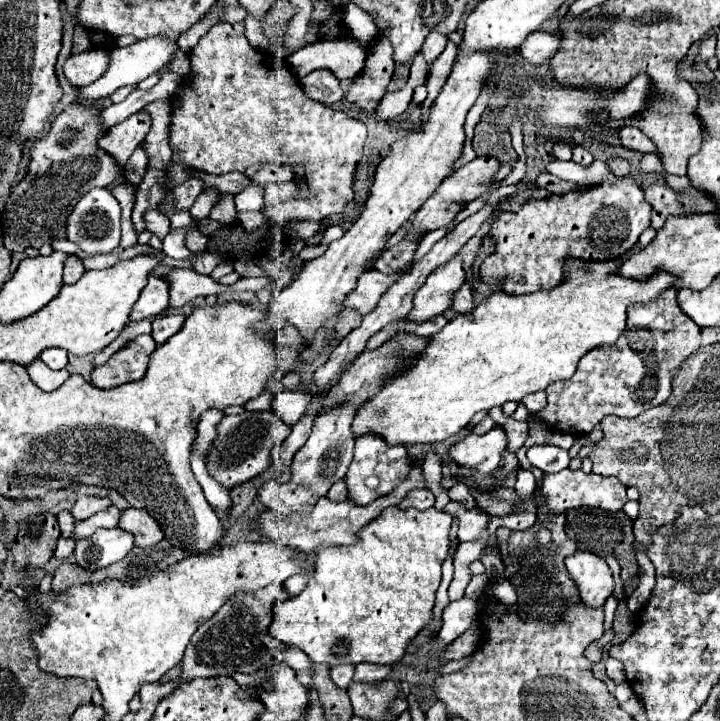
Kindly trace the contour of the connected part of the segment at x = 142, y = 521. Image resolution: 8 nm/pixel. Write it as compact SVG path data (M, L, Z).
M137 508L123 510L119 528L131 532L135 536L135 546L139 546L139 548L155 546L163 540L163 530L159 528L157 520L151 518L147 512L137 510Z

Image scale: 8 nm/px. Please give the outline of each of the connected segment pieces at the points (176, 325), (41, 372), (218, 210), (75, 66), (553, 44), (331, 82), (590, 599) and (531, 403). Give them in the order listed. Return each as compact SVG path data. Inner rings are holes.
M167 314L163 318L157 318L153 322L153 332L151 332L153 340L157 344L167 342L167 338L171 338L175 332L179 332L183 322L185 322L185 314Z
M35 360L31 366L27 366L27 372L29 372L31 380L33 380L41 390L47 390L47 392L57 390L57 388L69 378L69 372L67 372L67 370L55 372L55 370L47 368L41 360Z
M229 194L229 196L223 198L223 202L213 206L209 218L223 222L223 224L231 224L231 222L235 222L235 214L237 214L237 210L235 210L235 204L233 204L233 196Z
M91 48L81 54L73 54L67 58L63 66L63 74L73 86L87 86L95 82L107 68L107 50Z
M559 30L555 32L533 32L527 38L527 44L521 48L521 56L531 62L533 66L543 64L547 58L553 58L555 52L561 46L561 34Z
M313 70L311 74L307 74L301 80L301 86L303 86L303 92L307 94L307 98L327 104L327 106L343 100L343 96L345 96L339 86L339 80L329 70Z
M577 550L573 556L565 558L565 566L571 578L577 582L581 602L591 608L603 606L615 586L605 558Z
M545 392L527 394L527 396L525 396L521 402L527 406L527 410L529 410L531 414L535 414L535 412L539 412L539 410L545 406Z

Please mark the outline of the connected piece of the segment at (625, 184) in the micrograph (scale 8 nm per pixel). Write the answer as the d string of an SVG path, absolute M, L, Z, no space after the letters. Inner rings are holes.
M637 176L619 178L613 184L603 182L589 190L573 190L567 194L551 194L543 200L527 200L517 212L505 212L491 224L489 236L495 240L495 252L481 264L481 282L501 288L507 294L533 294L537 290L551 290L565 280L555 278L555 268L561 268L567 258L579 258L585 262L617 260L637 244L639 234L649 226L649 222L651 206L643 198L641 178Z

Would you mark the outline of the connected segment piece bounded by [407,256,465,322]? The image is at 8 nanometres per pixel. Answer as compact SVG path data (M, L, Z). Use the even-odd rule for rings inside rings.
M453 256L447 260L447 264L441 264L435 272L431 272L425 286L417 290L413 310L407 318L413 322L427 322L433 316L443 314L453 304L455 292L463 286L463 282L463 260L459 256Z

